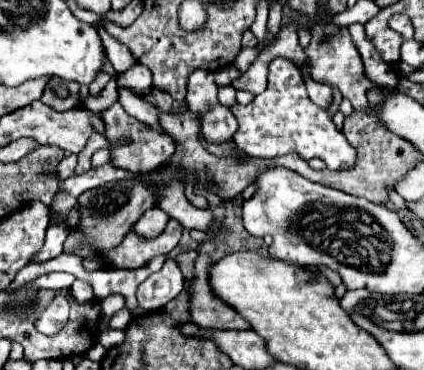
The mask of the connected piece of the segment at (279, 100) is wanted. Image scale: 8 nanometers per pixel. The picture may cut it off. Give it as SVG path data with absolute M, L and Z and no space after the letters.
M291 59L271 61L267 89L249 105L235 103L231 111L239 121L239 129L233 141L243 153L251 157L279 157L293 151L299 153L305 161L309 161L311 157L319 157L333 171L355 167L355 149L347 143L345 135L335 129L327 109L317 107L307 97L301 71Z

